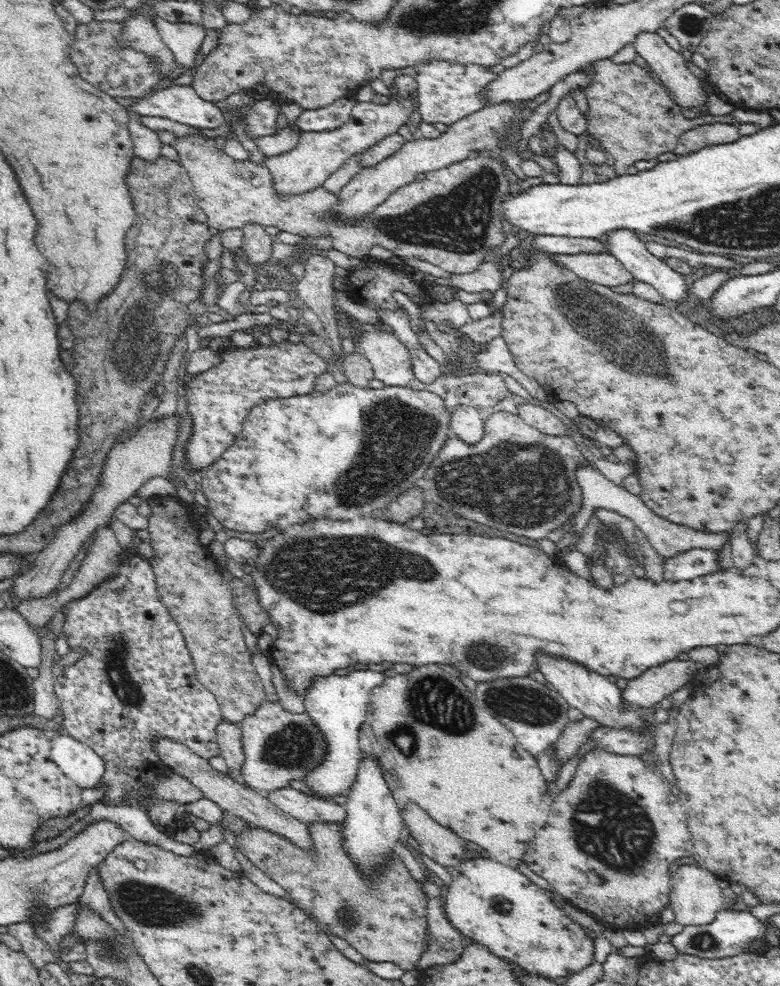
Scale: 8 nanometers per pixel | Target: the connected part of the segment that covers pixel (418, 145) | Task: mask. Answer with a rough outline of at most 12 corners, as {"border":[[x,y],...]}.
{"border":[[522,104],[483,106],[440,138],[406,141],[340,190],[345,220],[370,214],[418,174],[497,150]]}

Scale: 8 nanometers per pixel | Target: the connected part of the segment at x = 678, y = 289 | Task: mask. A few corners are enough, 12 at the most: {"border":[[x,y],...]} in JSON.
{"border":[[636,231],[608,233],[607,251],[638,281],[668,300],[685,300],[684,270],[675,271]]}

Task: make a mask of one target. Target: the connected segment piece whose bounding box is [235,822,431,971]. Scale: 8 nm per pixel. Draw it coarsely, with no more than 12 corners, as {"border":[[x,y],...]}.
{"border":[[245,824],[235,847],[365,960],[417,967],[428,895],[398,856],[362,872],[313,844]]}

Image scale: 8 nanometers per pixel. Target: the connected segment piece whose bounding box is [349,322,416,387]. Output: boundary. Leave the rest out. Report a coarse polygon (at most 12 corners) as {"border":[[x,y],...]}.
{"border":[[354,324],[356,352],[388,387],[413,386],[408,348],[392,331]]}

